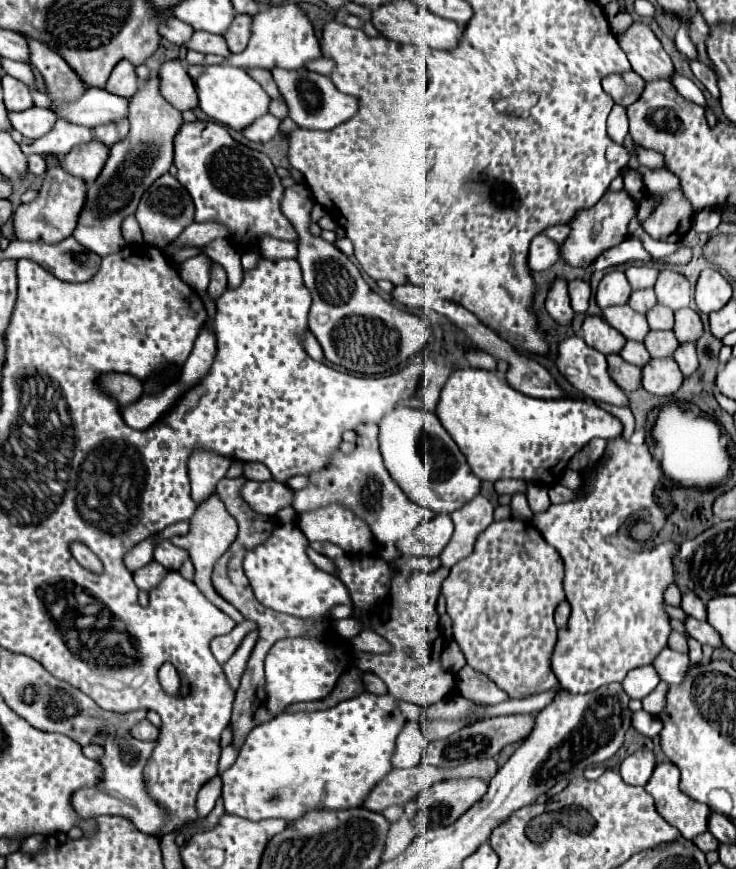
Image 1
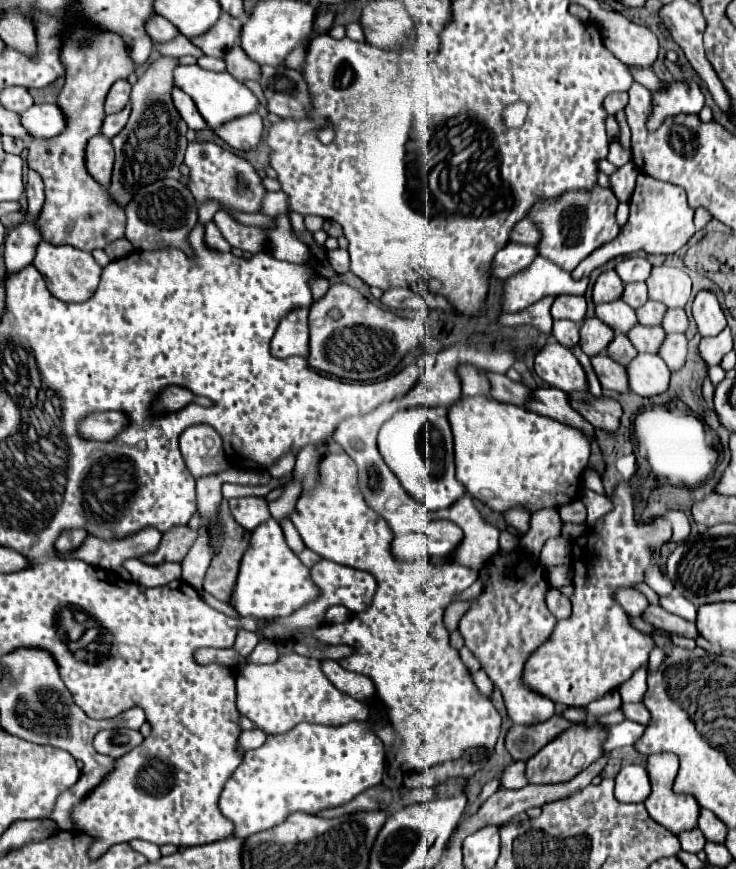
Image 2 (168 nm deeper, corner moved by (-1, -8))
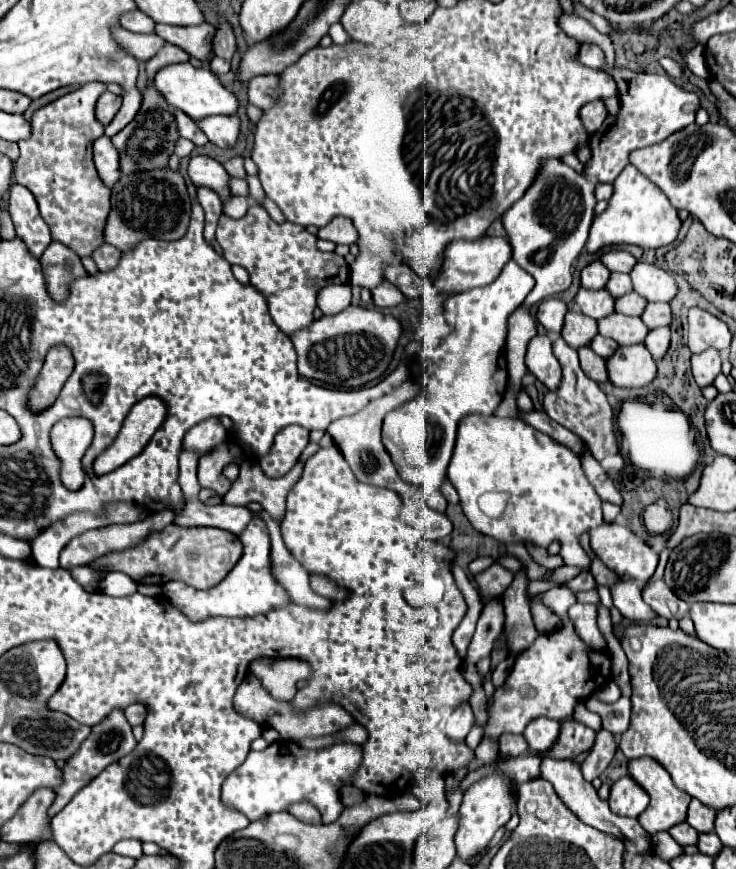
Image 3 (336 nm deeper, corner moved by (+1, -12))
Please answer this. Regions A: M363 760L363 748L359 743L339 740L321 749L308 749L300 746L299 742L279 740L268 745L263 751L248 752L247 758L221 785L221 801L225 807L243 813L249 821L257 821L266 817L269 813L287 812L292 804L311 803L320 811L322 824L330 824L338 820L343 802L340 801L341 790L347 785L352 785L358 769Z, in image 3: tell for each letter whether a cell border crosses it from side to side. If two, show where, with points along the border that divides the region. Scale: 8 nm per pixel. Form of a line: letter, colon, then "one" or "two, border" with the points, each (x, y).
A: one

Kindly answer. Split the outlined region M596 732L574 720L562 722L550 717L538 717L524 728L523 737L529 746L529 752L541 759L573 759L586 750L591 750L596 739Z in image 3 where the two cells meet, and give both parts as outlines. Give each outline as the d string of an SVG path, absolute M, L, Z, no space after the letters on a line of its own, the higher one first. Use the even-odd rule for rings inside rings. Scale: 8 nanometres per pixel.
M542 716L530 721L523 731L529 752L539 754L551 749L559 729L560 722L550 719L550 717Z
M574 718L565 719L560 722L559 733L552 748L537 756L541 759L549 758L549 760L573 759L580 756L580 753L591 750L596 732Z

